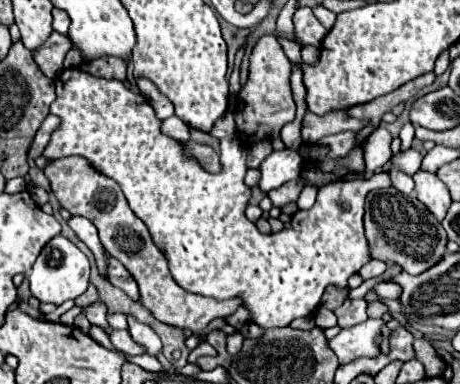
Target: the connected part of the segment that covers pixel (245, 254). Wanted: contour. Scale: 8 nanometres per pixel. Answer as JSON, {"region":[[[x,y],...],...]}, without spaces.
{"region":[[[75,67],[61,71],[55,77],[55,87],[57,99],[51,105],[51,113],[61,117],[61,125],[51,135],[43,155],[49,159],[81,155],[107,177],[115,179],[121,185],[133,213],[147,225],[155,245],[167,257],[173,279],[185,291],[213,299],[243,297],[243,303],[253,313],[257,325],[267,329],[285,327],[297,317],[313,315],[327,285],[345,287],[347,279],[371,261],[371,245],[367,243],[363,231],[363,203],[369,191],[391,187],[387,171],[375,173],[371,179],[319,187],[317,201],[311,209],[298,210],[292,215],[295,216],[293,222],[279,233],[263,235],[255,223],[245,217],[245,207],[251,199],[251,189],[245,185],[247,151],[236,135],[220,140],[222,171],[219,175],[211,175],[193,155],[185,153],[185,145],[181,141],[161,131],[161,119],[157,119],[155,109],[141,95],[131,93],[121,81],[97,77]]]}

